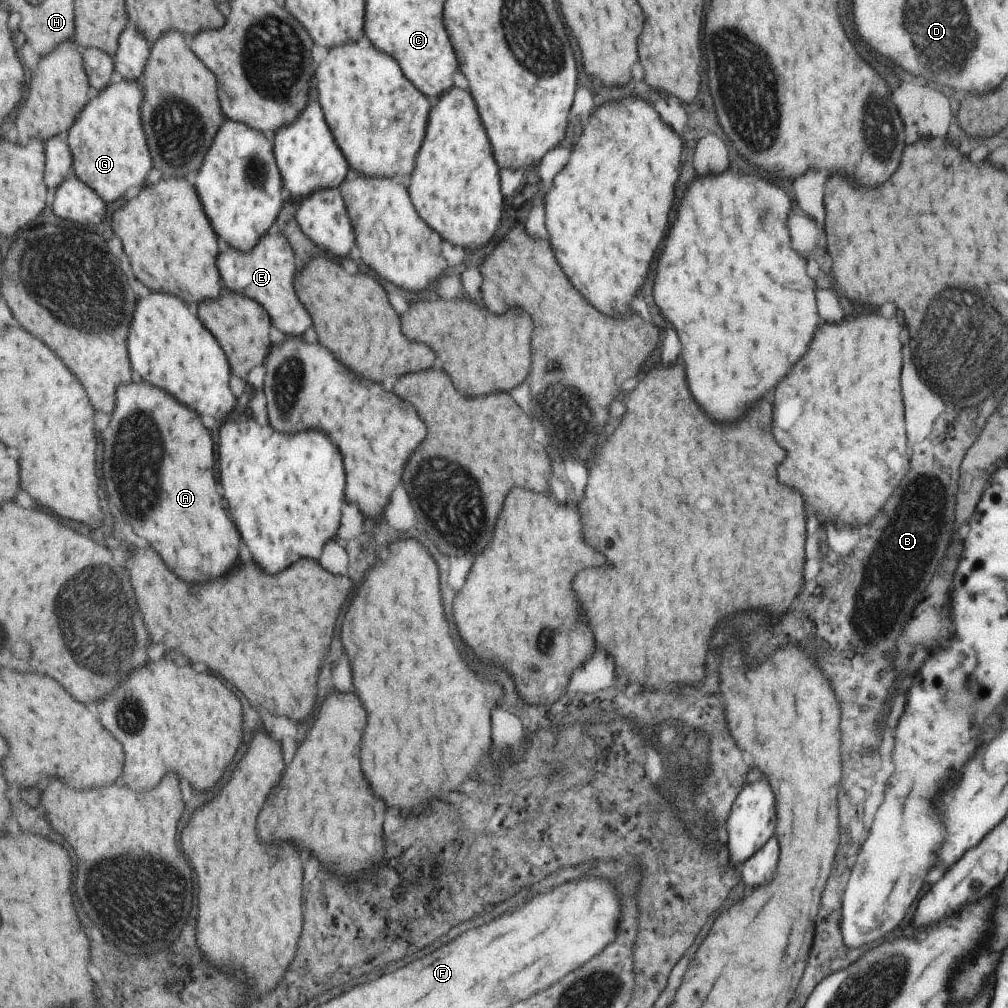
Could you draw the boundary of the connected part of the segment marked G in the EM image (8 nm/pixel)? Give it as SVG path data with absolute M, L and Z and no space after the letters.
M123 80L91 100L67 139L75 154L74 175L100 193L108 203L118 202L132 188L142 188L154 170L152 150L144 132L142 110L146 93L141 82Z

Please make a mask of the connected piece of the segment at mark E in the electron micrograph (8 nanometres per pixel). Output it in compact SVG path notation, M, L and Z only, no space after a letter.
M266 236L251 253L229 246L225 253L220 254L219 269L224 274L226 286L263 304L277 328L290 336L304 336L314 322L296 292L296 255L286 236Z

